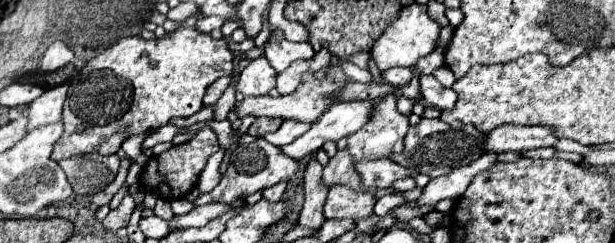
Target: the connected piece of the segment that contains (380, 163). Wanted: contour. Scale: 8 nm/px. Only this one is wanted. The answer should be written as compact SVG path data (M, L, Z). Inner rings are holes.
M373 159L367 163L355 163L355 173L361 177L361 185L365 189L381 189L381 187L391 187L393 181L411 177L417 171L401 167L393 163L391 159Z

